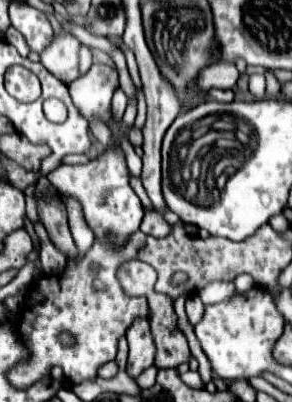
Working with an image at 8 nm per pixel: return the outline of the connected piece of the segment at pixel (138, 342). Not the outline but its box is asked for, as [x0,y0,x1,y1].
[127,319,155,379]

